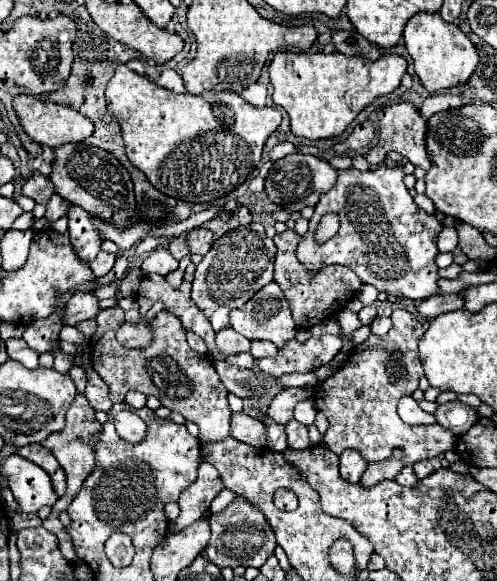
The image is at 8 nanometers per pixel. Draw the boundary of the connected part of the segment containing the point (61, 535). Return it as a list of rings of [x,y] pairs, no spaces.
[[[76,394],[72,406],[70,406],[68,412],[66,412],[66,426],[64,426],[64,430],[54,432],[54,434],[50,434],[46,440],[42,440],[42,446],[46,446],[46,448],[56,456],[56,460],[60,462],[60,466],[64,468],[64,472],[66,472],[66,482],[68,482],[66,494],[58,498],[58,502],[52,506],[52,514],[44,520],[42,526],[44,526],[48,532],[52,532],[52,534],[58,536],[58,540],[60,540],[60,550],[62,550],[62,554],[68,558],[68,562],[74,562],[76,552],[74,552],[74,544],[72,544],[70,534],[66,532],[66,528],[64,528],[64,526],[60,524],[60,520],[58,520],[58,514],[68,508],[68,504],[70,504],[70,502],[74,500],[74,496],[80,492],[80,488],[82,488],[84,480],[88,478],[88,474],[94,470],[94,466],[96,466],[96,446],[98,446],[98,442],[100,442],[100,432],[102,432],[102,424],[96,422],[96,418],[94,418],[94,408],[90,406],[90,402],[86,400],[84,394]]]

